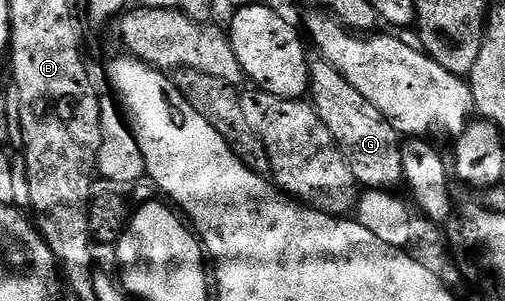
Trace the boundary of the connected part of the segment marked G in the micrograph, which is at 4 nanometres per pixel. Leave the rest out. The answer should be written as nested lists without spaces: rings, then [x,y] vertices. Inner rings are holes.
[[[322,59],[308,62],[308,93],[356,182],[364,189],[399,190],[399,185],[405,184],[400,150],[402,135],[388,122],[386,115],[382,115],[374,103],[369,103],[355,87],[350,87],[350,83]]]

